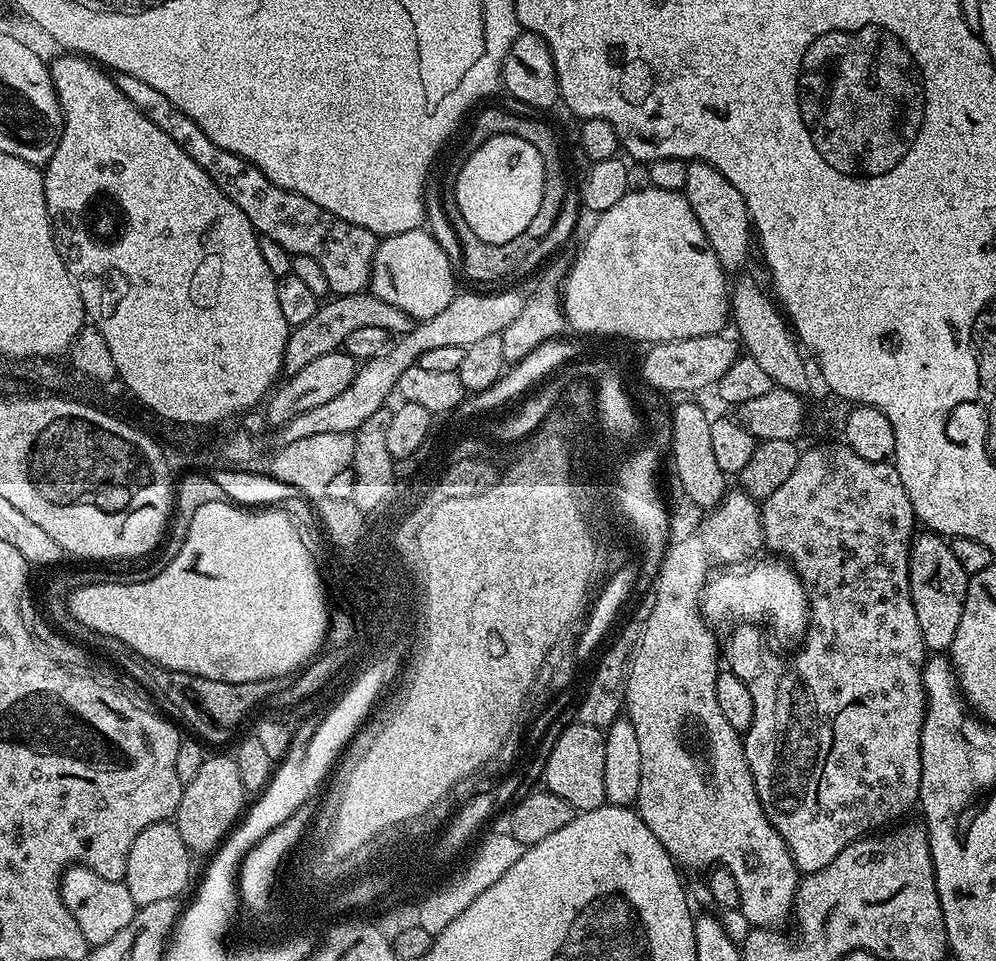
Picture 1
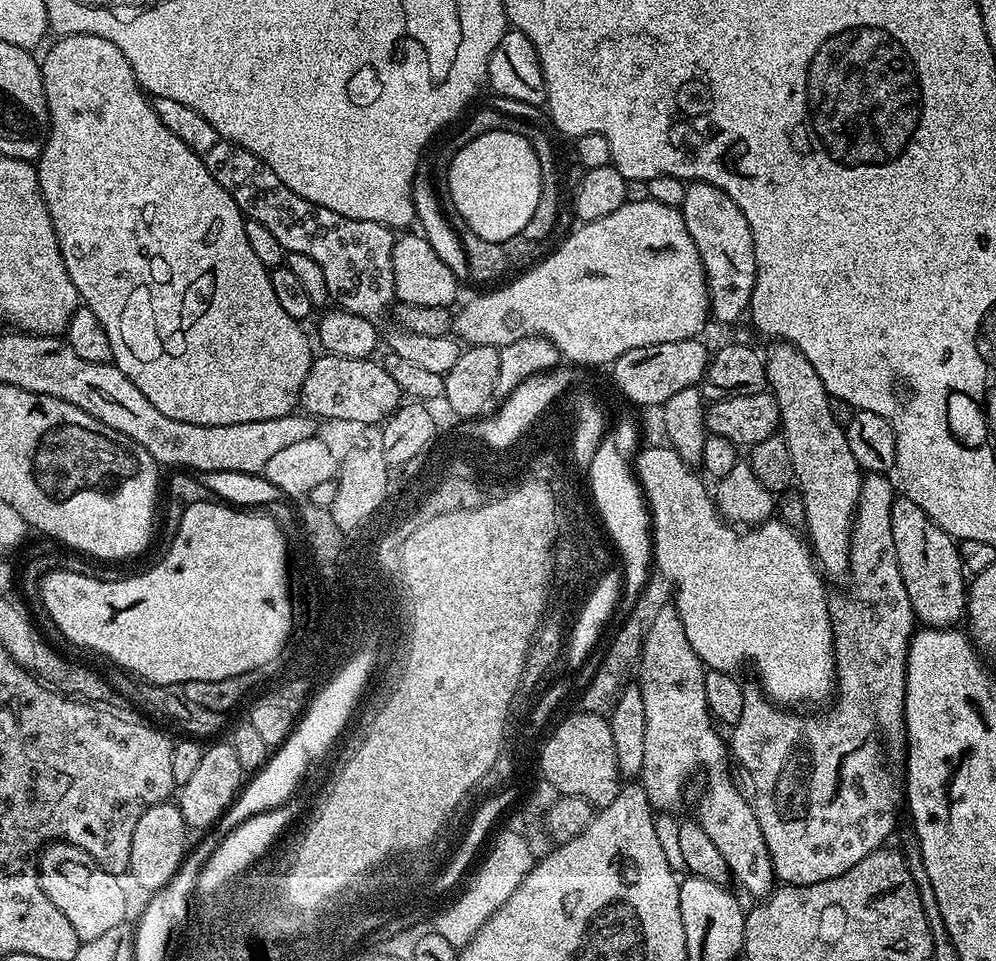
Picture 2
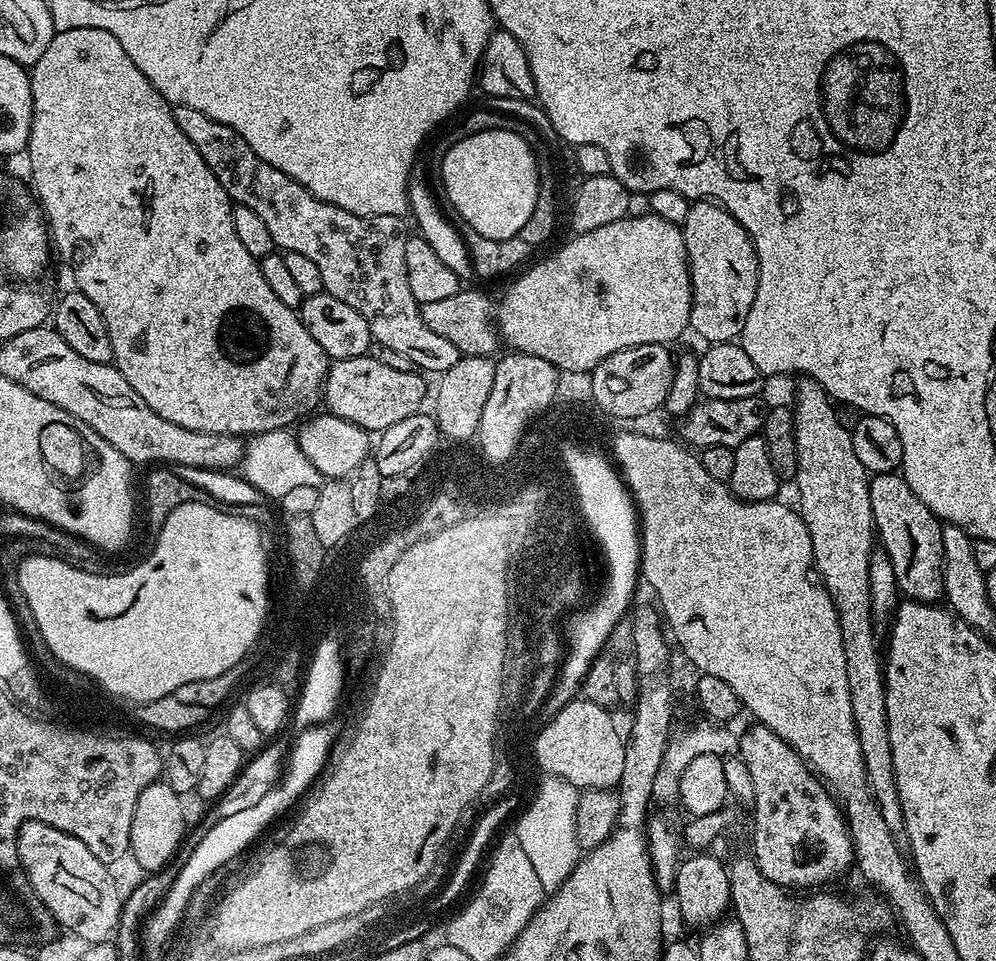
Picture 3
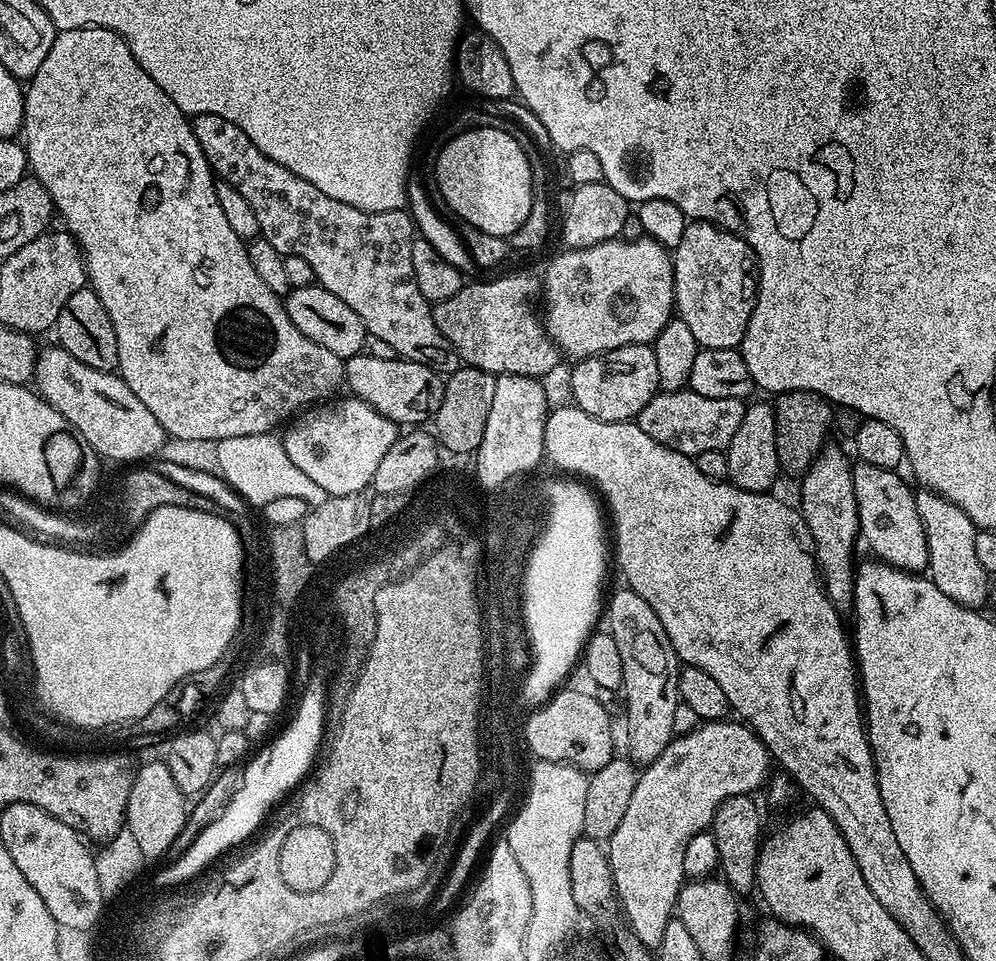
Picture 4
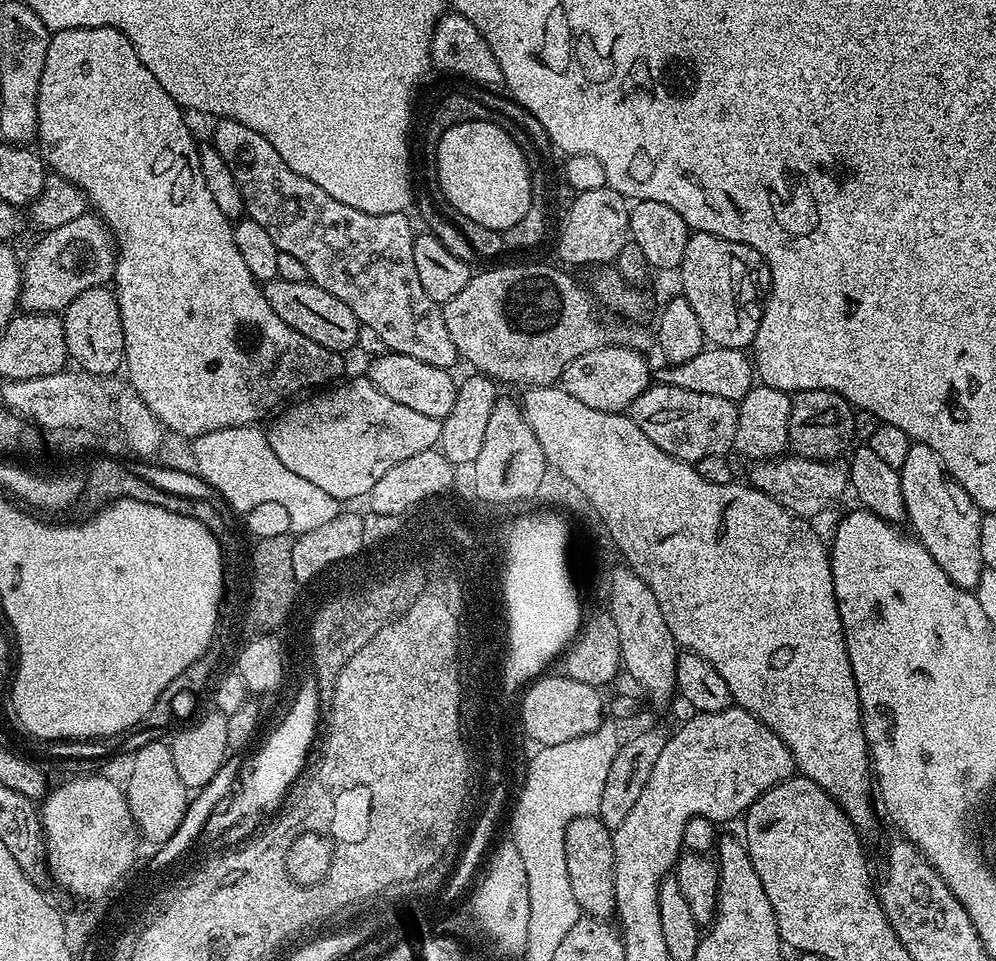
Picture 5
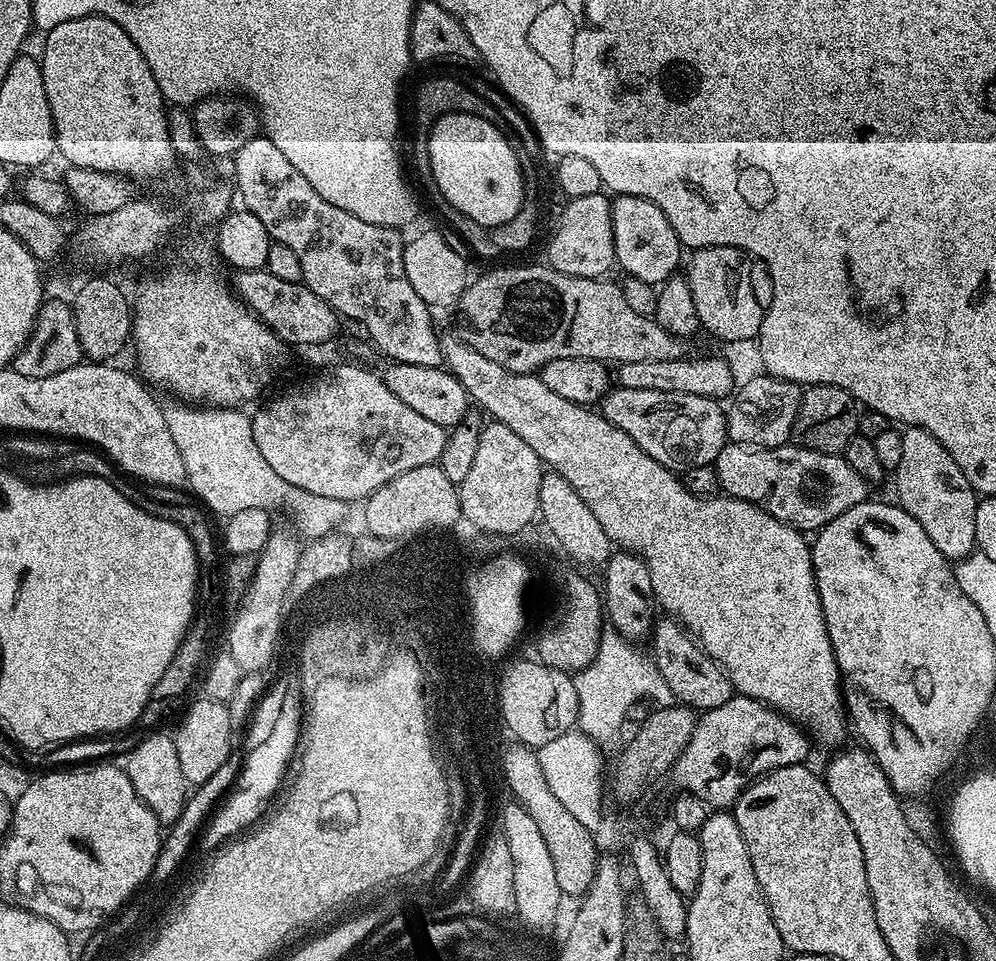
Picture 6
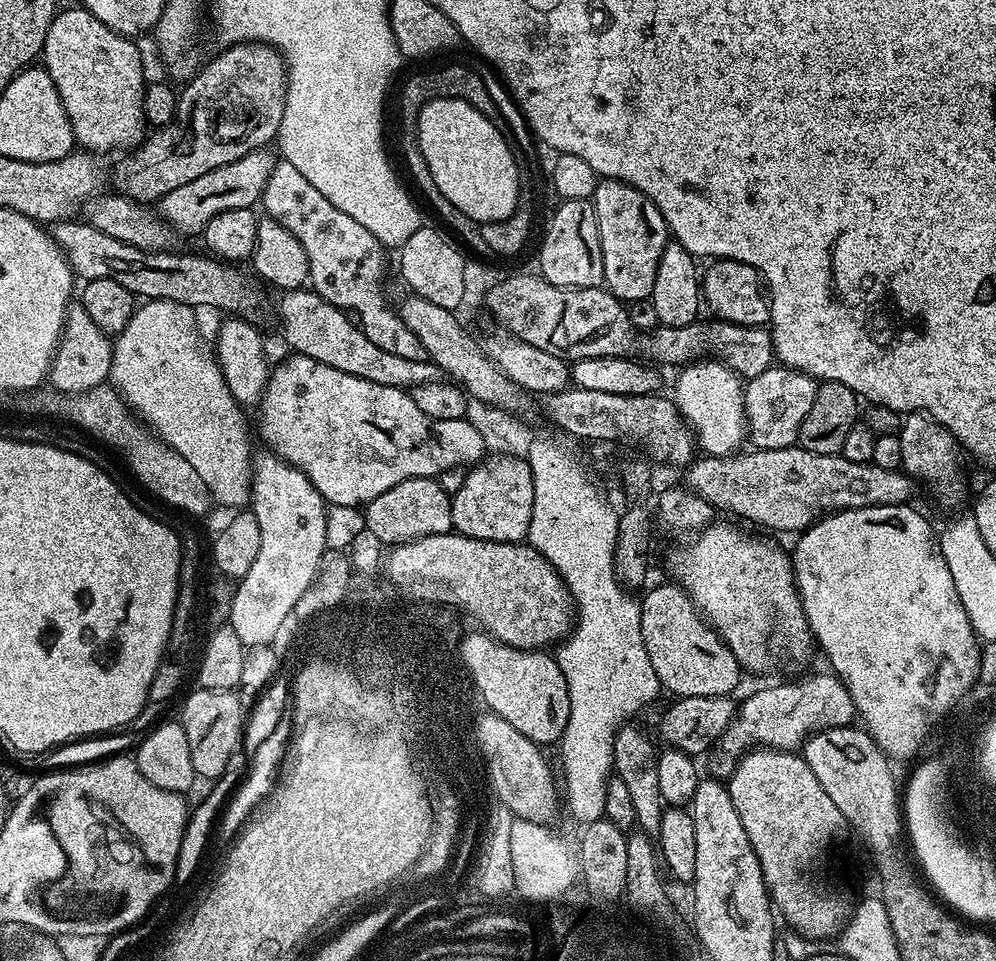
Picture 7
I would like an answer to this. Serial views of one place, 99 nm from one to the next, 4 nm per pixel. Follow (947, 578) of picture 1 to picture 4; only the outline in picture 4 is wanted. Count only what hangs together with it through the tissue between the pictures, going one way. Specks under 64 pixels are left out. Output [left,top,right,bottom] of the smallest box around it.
[853,462,928,574]

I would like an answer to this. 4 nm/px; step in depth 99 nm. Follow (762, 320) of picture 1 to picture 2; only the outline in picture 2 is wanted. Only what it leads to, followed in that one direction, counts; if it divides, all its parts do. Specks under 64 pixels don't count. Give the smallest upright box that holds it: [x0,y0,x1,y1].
[764,342,862,577]

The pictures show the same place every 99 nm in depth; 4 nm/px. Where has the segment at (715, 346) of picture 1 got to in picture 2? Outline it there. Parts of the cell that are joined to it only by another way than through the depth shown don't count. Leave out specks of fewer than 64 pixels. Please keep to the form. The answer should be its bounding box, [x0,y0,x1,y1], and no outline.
[610,338,710,406]

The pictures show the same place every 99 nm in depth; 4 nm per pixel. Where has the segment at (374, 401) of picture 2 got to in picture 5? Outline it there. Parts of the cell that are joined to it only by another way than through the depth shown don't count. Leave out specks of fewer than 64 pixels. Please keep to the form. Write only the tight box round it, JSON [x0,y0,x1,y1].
[366,351,458,421]

